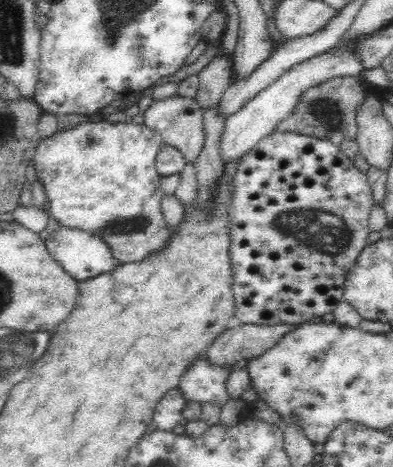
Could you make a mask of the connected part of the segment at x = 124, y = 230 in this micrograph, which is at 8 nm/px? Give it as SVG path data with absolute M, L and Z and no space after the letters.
M125 118L116 122L87 121L42 138L32 160L37 181L41 183L45 200L49 203L50 216L59 226L87 231L103 239L119 263L139 262L151 252L161 252L171 236L171 229L161 210L164 193L161 176L155 166L161 145L161 135L144 124L134 124Z

